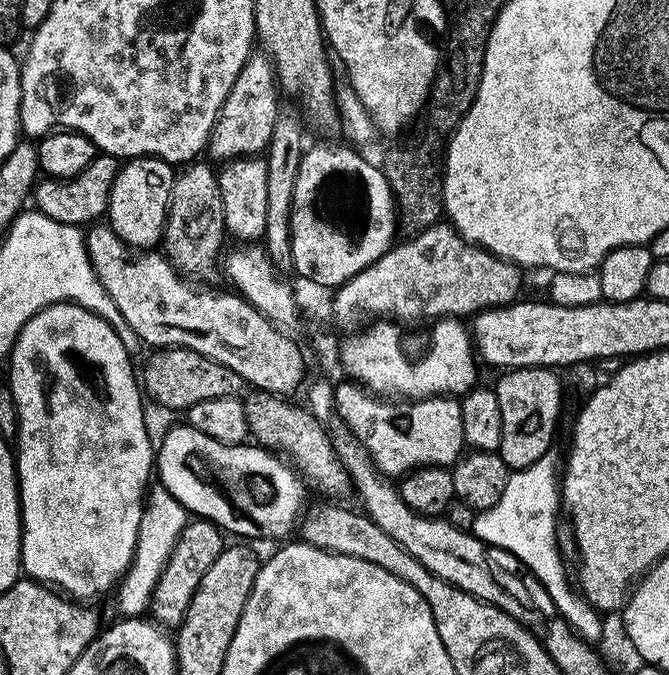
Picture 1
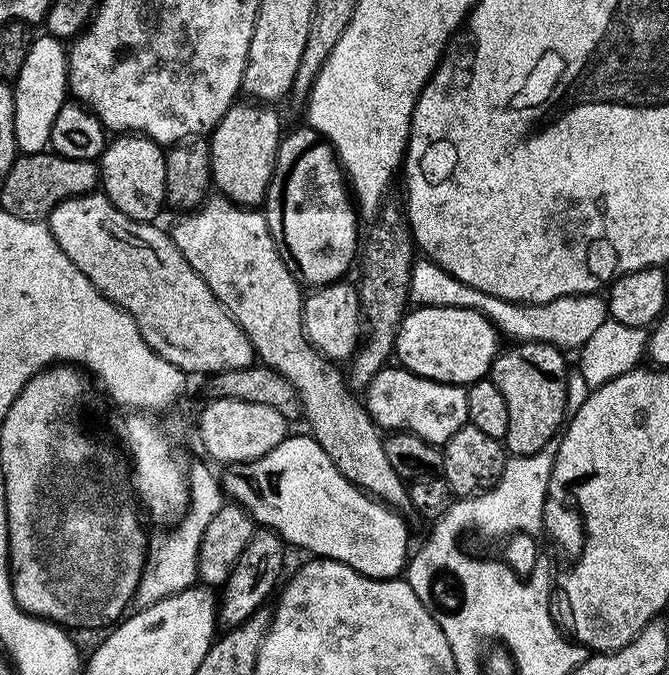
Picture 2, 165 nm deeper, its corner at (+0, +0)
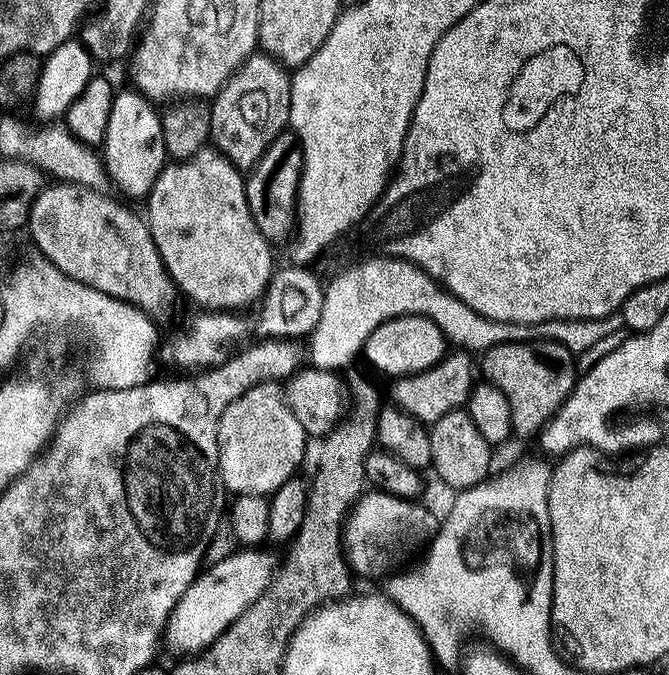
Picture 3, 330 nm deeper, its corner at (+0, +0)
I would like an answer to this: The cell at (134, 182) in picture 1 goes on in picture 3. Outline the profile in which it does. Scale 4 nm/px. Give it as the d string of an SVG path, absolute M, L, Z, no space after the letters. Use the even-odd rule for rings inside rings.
M117 91L114 98L110 123L106 125L106 138L102 145L102 159L111 187L117 188L121 197L146 198L154 182L158 182L158 174L163 170L169 155L162 142L161 113L157 105L138 91L127 91Z

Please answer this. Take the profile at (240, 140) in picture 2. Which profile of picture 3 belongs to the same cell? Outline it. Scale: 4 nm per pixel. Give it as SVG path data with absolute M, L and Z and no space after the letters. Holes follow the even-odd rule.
M267 54L248 56L211 101L210 140L215 151L223 154L235 168L250 170L274 138L289 127L291 101L292 78L289 69Z

